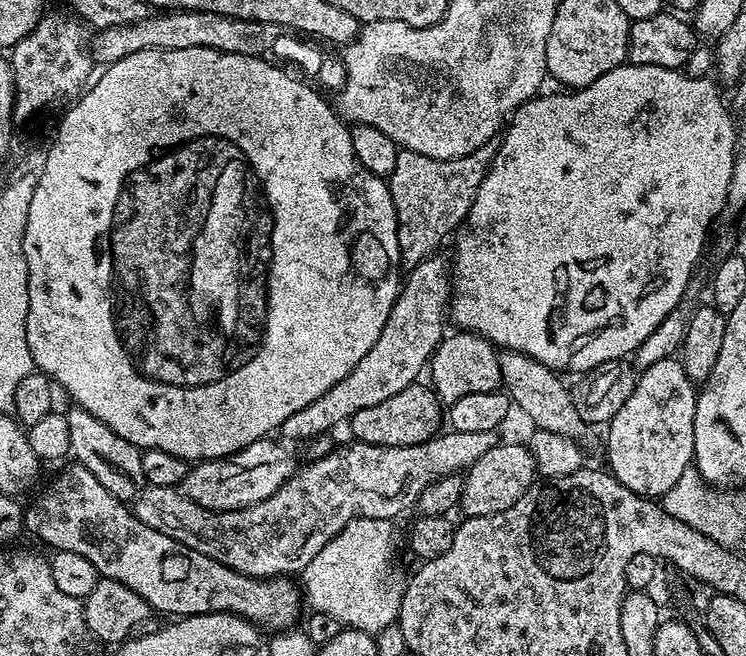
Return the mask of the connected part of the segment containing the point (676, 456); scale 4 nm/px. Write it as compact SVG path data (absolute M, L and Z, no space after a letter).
M671 358L654 362L649 369L639 373L634 394L626 398L626 406L618 410L616 417L607 425L608 464L613 476L630 491L645 498L660 498L675 488L683 471L694 460L694 414L696 413L697 385L686 374L679 359Z

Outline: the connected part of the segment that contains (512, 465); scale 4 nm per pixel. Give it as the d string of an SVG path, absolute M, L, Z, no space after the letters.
M497 442L478 462L468 465L463 473L464 485L458 499L459 507L464 507L463 515L470 516L493 516L502 510L510 510L522 494L537 479L536 463L531 451L523 443L504 444Z

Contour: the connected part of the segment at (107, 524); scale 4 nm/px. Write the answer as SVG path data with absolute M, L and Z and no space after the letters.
M75 462L69 465L32 505L24 508L25 529L29 533L32 531L42 543L49 544L49 549L57 552L70 550L74 554L82 554L82 558L90 558L101 577L122 582L122 586L130 586L130 590L134 590L148 603L149 609L169 612L172 618L205 616L207 612L230 612L233 616L242 616L245 620L252 621L264 630L288 630L295 625L292 623L300 612L300 604L302 608L302 592L297 581L296 584L292 581L295 579L284 574L275 578L243 576L240 572L206 558L206 554L190 550L133 516L121 501L109 494L106 486L98 482L98 478L94 478L94 474L90 474L90 470Z

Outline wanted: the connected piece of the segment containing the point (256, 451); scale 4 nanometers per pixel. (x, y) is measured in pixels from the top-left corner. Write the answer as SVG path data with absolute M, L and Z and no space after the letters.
M261 438L231 456L193 463L178 485L179 491L211 512L232 512L235 508L249 508L262 502L273 496L298 467L297 461L292 461L291 454L283 448L285 445L280 444L275 444L272 438Z

